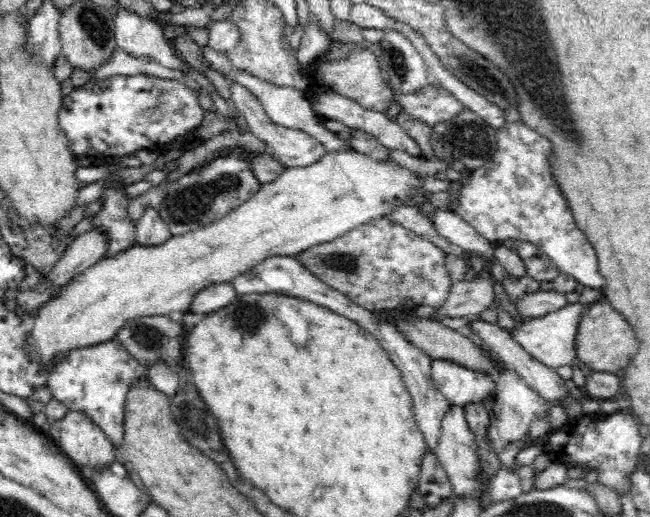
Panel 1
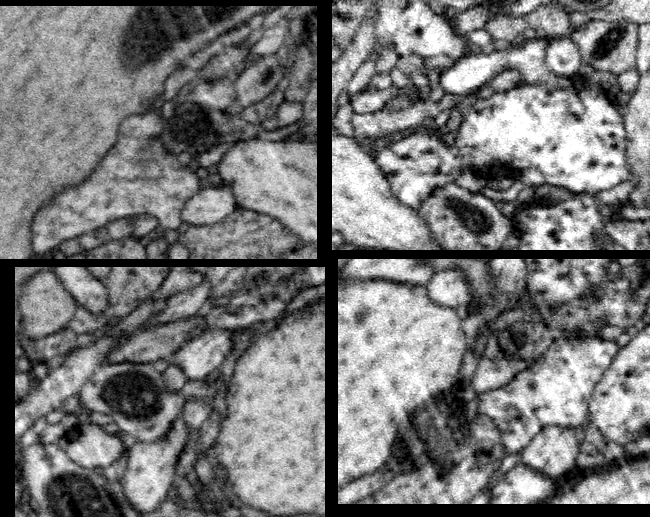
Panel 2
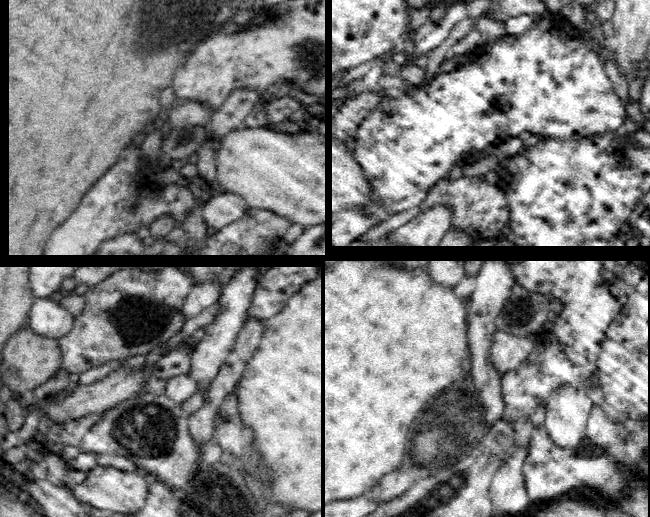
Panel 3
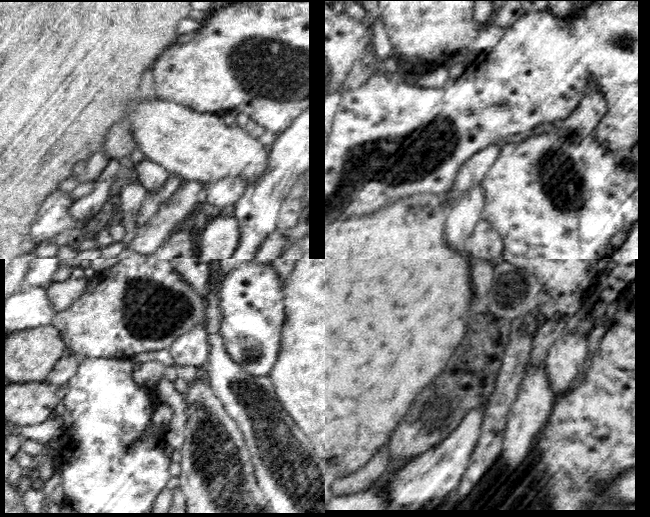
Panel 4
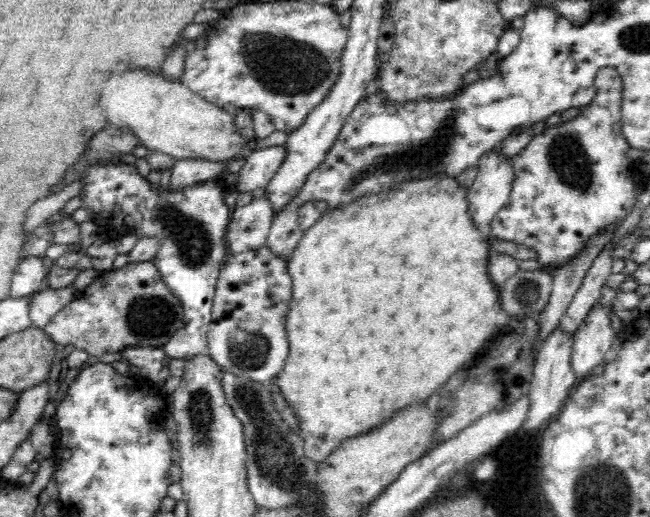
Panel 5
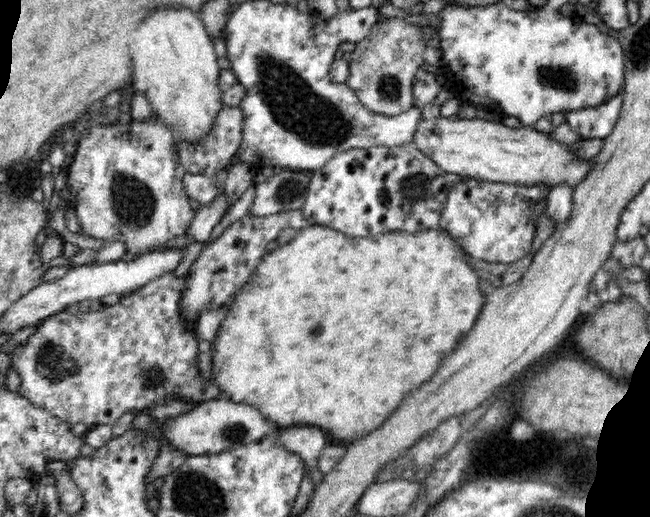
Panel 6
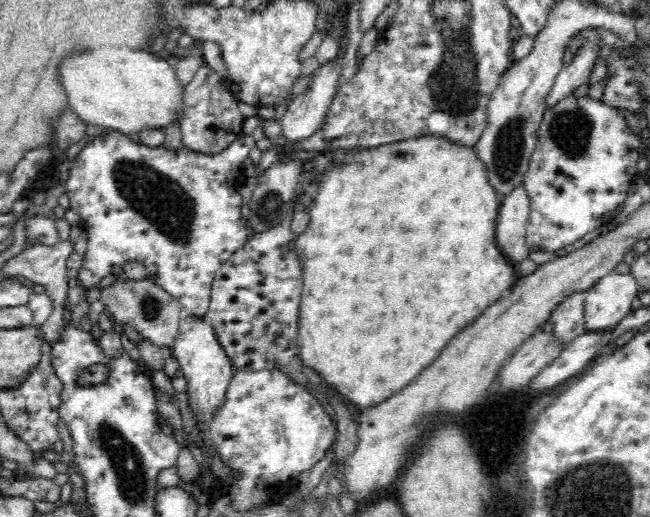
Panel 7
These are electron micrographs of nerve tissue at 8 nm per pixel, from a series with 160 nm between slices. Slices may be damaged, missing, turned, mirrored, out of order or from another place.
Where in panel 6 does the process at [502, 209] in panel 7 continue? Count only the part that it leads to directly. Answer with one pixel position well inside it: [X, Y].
[308, 442]

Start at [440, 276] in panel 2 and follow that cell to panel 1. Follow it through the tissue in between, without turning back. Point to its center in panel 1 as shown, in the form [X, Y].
[218, 296]

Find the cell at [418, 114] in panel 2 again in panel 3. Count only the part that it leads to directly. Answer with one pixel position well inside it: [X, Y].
[343, 126]

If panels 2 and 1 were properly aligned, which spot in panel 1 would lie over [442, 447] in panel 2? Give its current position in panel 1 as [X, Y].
[188, 440]

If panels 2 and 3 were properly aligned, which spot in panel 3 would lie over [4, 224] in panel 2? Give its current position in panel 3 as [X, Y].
[5, 277]

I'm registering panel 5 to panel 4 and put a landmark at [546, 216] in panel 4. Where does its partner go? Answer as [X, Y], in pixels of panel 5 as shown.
[559, 216]

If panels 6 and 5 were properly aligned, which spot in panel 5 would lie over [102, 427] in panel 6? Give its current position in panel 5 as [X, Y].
[507, 47]

